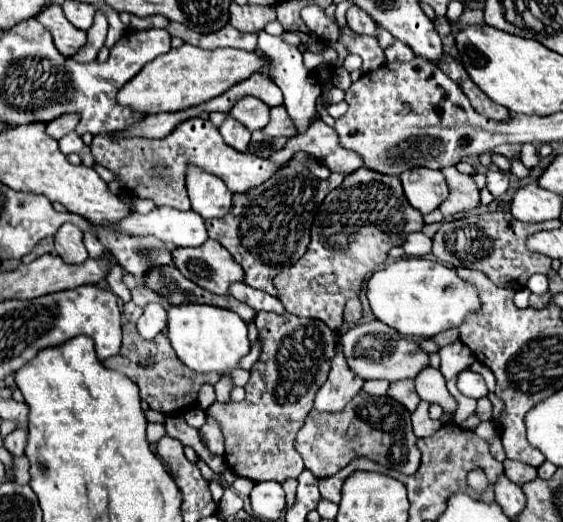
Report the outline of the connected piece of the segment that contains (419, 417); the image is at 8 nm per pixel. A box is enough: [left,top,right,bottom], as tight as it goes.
[411,400,441,438]

